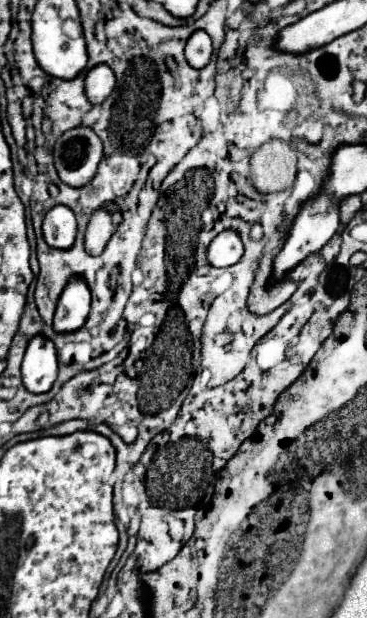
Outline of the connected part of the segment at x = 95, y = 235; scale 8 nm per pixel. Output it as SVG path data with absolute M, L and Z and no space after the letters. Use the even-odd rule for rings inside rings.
M102 209L96 211L86 229L86 251L90 255L100 255L114 231L116 231L116 227L112 223L112 215Z

